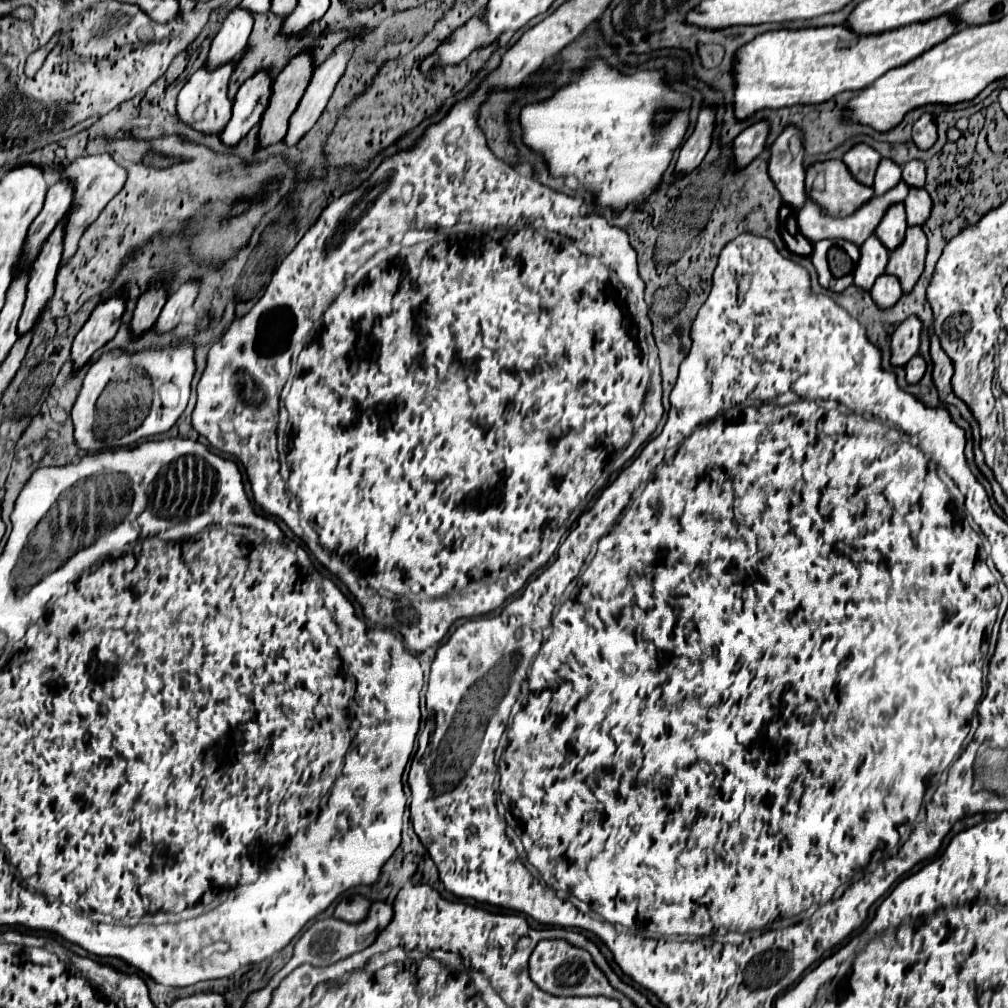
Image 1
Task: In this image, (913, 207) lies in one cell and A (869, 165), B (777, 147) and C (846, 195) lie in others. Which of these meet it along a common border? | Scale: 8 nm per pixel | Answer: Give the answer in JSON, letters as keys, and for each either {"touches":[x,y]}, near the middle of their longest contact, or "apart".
{"A":"apart","B":"apart","C":"apart"}

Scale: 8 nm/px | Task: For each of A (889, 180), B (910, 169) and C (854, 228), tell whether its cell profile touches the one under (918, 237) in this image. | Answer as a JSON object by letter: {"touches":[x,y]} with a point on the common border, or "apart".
{"A":"apart","B":"apart","C":"apart"}

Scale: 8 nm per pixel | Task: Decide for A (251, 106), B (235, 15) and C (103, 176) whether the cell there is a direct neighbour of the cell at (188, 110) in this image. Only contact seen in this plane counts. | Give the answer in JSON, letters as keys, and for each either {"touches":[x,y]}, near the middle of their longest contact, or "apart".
{"A":{"touches":[229,118]},"B":{"touches":[220,65]},"C":"apart"}

